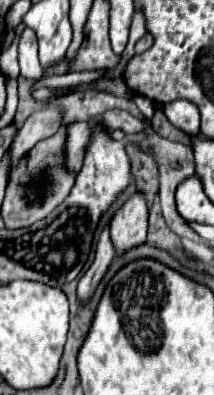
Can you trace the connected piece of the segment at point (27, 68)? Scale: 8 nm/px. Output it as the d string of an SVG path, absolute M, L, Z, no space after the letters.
M29 27L23 31L19 39L19 67L25 79L37 81L43 77L43 69L37 59L37 37L35 37L35 31Z

